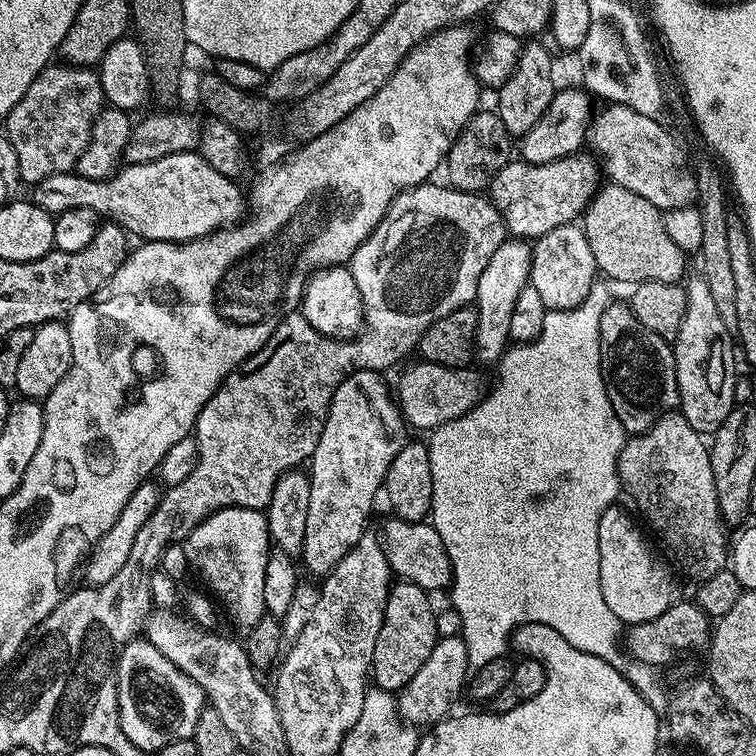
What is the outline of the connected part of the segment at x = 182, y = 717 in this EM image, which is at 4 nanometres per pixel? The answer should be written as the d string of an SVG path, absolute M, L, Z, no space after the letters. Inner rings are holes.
M146 638L131 640L116 659L118 718L122 734L145 754L155 754L170 742L191 740L198 726L198 714L206 707L204 691L170 658L162 658Z

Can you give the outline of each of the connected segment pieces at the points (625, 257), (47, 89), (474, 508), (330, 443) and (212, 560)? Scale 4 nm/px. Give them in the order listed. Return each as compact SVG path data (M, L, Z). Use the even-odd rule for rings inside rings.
M605 183L589 200L582 214L582 227L597 269L605 273L609 281L635 286L642 281L675 284L681 279L686 253L678 250L666 235L664 212L649 200L619 185Z
M53 62L43 68L2 124L14 154L18 154L21 181L31 186L50 174L73 171L82 150L86 150L96 115L105 107L102 82L91 67Z
M597 282L592 285L590 294L578 306L570 310L545 311L542 330L537 340L529 344L513 343L505 351L495 365L496 385L487 389L484 399L479 400L466 414L453 420L447 420L442 426L431 429L426 443L430 454L430 474L434 478L434 494L432 495L432 511L430 523L438 530L442 538L442 546L450 558L452 567L452 608L460 619L459 635L466 642L469 669L475 670L486 666L488 662L503 660L509 655L512 632L526 623L541 623L553 627L566 638L570 645L582 650L586 656L596 656L605 664L614 666L617 672L624 675L634 690L642 698L646 698L649 709L660 710L666 704L666 691L660 682L661 673L657 669L646 666L646 662L632 659L622 647L622 625L614 610L606 606L606 598L602 598L602 582L600 581L600 559L598 558L598 522L602 522L602 514L617 503L616 495L622 489L618 478L618 458L624 449L626 433L622 422L614 414L614 406L604 389L604 379L600 373L600 323L602 314L610 302L609 285Z
M356 372L341 382L338 390L334 390L334 398L330 402L330 410L326 422L322 426L322 438L318 438L318 446L310 458L310 511L306 513L306 542L304 543L304 563L318 578L324 578L344 555L366 535L364 528L368 524L368 515L372 512L372 503L376 495L381 495L384 487L384 475L390 470L390 462L394 462L394 454L406 443L403 419L396 418L393 424L384 425L384 415L388 412L388 400L380 388L372 388L367 392L360 384L376 384L382 379L379 372Z
M223 508L204 519L182 543L186 550L189 567L194 572L197 571L207 586L220 598L233 624L242 632L247 632L256 626L267 611L262 597L266 558L272 550L267 515L255 508Z

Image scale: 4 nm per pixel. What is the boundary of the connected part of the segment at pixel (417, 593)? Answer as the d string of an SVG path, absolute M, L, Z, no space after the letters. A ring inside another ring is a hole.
M408 580L393 583L388 590L382 630L378 630L378 642L374 642L374 654L370 669L370 680L375 687L393 694L399 693L418 670L422 670L426 658L434 650L438 639L436 616L432 613L429 593Z

